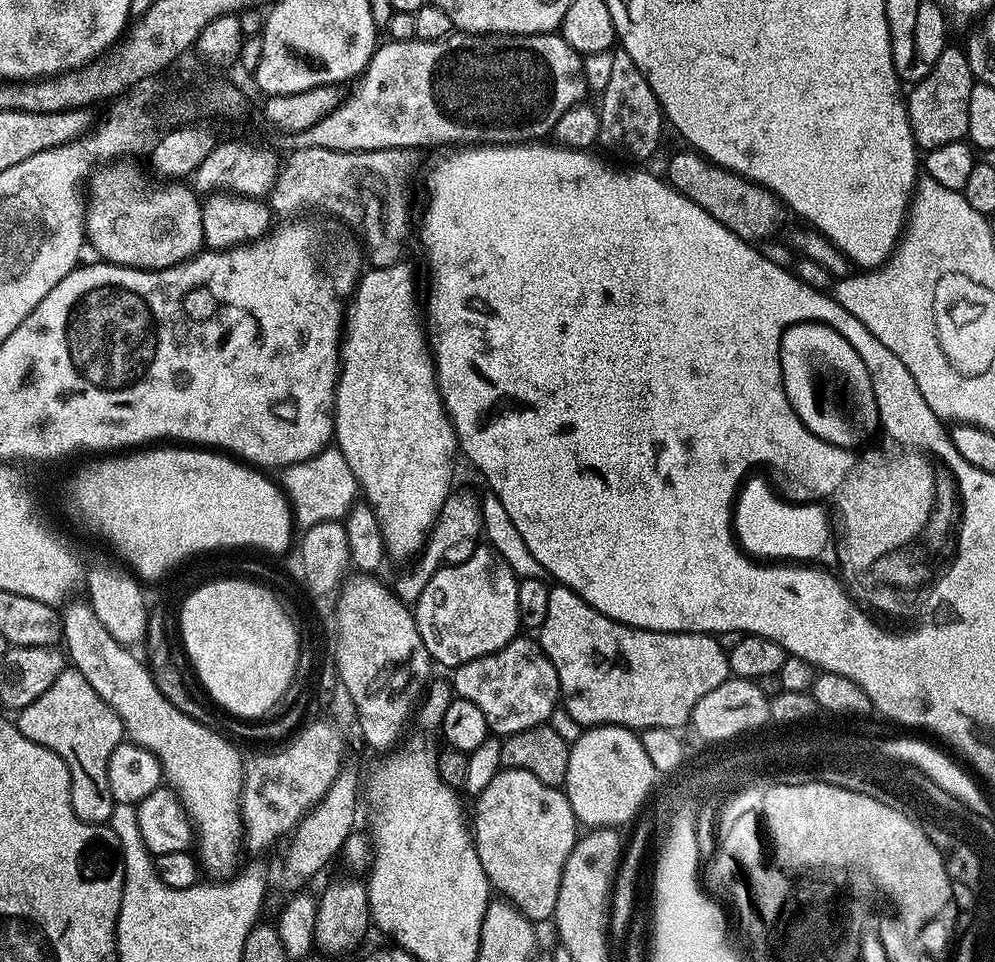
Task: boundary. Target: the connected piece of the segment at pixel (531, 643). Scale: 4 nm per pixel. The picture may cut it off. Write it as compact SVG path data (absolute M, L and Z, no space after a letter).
M524 634L517 635L502 650L494 654L486 654L482 658L474 658L474 662L466 662L458 666L450 677L452 691L461 700L474 702L482 714L486 714L489 733L503 738L513 736L522 730L536 728L539 724L551 721L552 712L561 703L560 683L558 674L550 662L550 658L544 653L535 639L527 640Z

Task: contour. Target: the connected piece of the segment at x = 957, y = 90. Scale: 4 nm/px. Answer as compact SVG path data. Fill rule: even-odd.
M946 46L934 62L934 70L926 74L917 84L911 85L906 96L908 117L912 123L912 133L916 147L920 150L946 146L946 142L958 142L968 135L970 122L970 90L974 77L970 70L968 53L963 47Z

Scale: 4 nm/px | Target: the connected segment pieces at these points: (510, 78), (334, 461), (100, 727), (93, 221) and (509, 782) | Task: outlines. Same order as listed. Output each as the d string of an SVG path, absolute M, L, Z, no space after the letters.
M459 30L453 31L452 35L448 36L444 40L388 40L387 42L381 43L377 47L373 56L369 60L369 64L365 66L363 72L359 75L355 81L354 86L356 89L349 94L348 97L341 99L337 103L335 110L330 115L324 116L318 122L314 122L314 126L310 126L310 130L302 130L301 132L293 132L291 134L284 134L279 137L280 144L285 148L286 151L292 152L295 148L321 148L324 154L330 152L381 152L383 148L399 148L401 150L409 150L408 148L426 148L430 144L452 144L448 146L476 146L481 144L522 144L525 142L536 142L544 136L553 131L558 122L558 118L562 118L562 114L566 114L566 110L575 108L577 104L581 103L585 99L584 92L589 91L588 83L584 80L584 61L581 53L574 51L570 45L564 41L563 36L559 34L541 34L539 36L501 36L499 34L477 34L474 32L461 32Z
M326 446L316 456L283 469L282 488L295 523L301 529L327 520L343 521L358 500L356 478L339 448Z
M68 666L65 667L62 674L58 674L58 678L54 678L54 686L50 686L50 690L46 690L46 694L34 698L34 702L30 702L30 706L19 709L17 716L20 717L15 717L14 723L19 732L26 734L26 738L30 738L30 742L38 742L38 746L46 746L50 750L54 750L54 754L58 754L62 758L62 762L66 762L72 775L74 814L78 814L78 818L85 820L88 824L107 825L112 819L114 807L114 801L110 794L110 774L108 773L110 754L114 754L114 750L126 736L124 723L118 718L115 710L100 697L98 690L94 690L94 686L90 686L90 682L86 682L86 678L82 678L80 672Z
M124 162L118 168L108 166L103 169L104 180L93 179L90 184L90 205L86 210L86 240L89 245L96 247L96 252L101 261L110 264L120 264L124 268L143 268L145 270L155 270L157 268L172 268L176 264L183 264L186 260L191 260L205 247L204 235L202 234L202 200L199 195L187 183L184 182L156 182L160 184L147 184L144 176L136 168L127 168Z
M504 768L496 773L494 778L490 778L490 786L486 786L486 790L482 790L475 797L476 800L476 828L474 824L474 839L476 849L478 850L478 858L482 862L482 870L486 870L486 878L489 885L493 889L496 888L501 897L507 900L509 904L519 908L523 916L527 916L533 922L539 920L551 921L556 914L556 903L558 902L558 890L562 882L562 870L566 866L566 858L570 858L570 850L574 850L578 839L578 821L574 810L570 806L567 795L560 788L551 788L546 782L538 782L538 778L534 778L534 774L530 774L526 770L518 770L517 768Z

